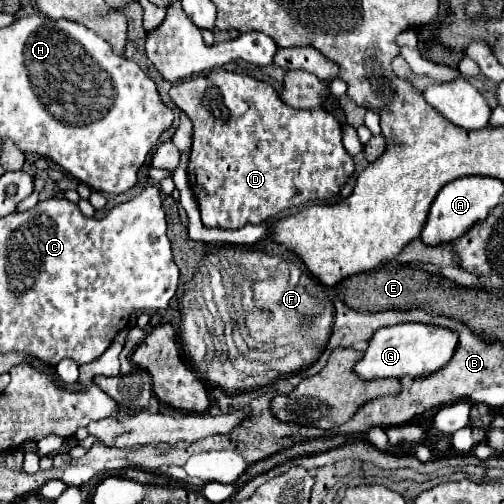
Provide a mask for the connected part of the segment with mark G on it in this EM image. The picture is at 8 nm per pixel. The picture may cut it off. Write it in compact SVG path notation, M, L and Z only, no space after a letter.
M396 324L388 328L380 328L368 342L364 356L354 364L354 374L360 380L376 380L376 378L420 378L434 374L436 370L444 368L454 350L456 350L458 336L448 328L426 326L426 324Z

